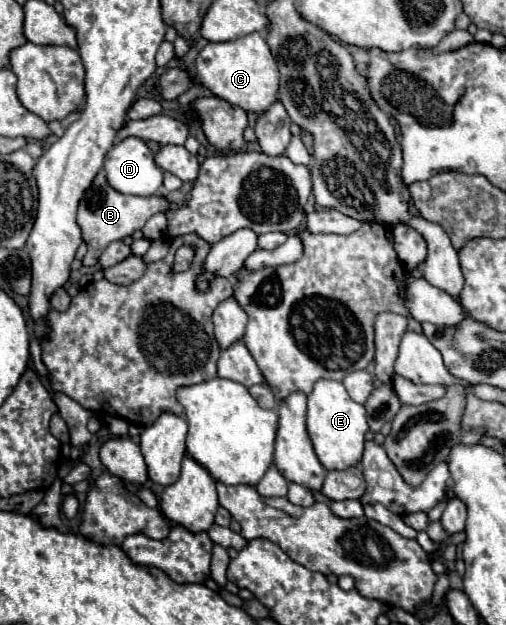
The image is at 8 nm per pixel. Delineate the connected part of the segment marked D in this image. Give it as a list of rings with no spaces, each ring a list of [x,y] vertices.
[[[141,138],[117,142],[105,158],[107,182],[121,194],[153,196],[163,186],[163,170],[153,162],[153,152]]]

